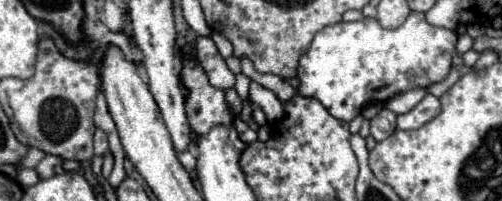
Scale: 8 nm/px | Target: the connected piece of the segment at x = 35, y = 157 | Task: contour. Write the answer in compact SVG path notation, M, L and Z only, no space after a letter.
M31 148L27 153L27 156L17 163L19 169L21 168L35 168L38 163L46 156L46 154L37 148Z

